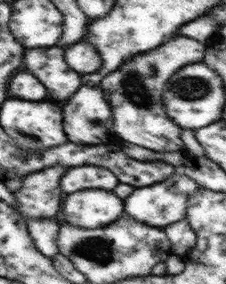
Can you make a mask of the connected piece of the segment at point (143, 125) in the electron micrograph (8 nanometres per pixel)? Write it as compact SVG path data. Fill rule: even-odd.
M175 37L159 49L127 59L118 70L108 73L102 81L102 89L115 115L113 121L117 137L157 153L182 152L185 147L185 143L181 143L182 127L167 116L163 89L169 77L186 65L201 62L205 52L205 45L189 37Z

